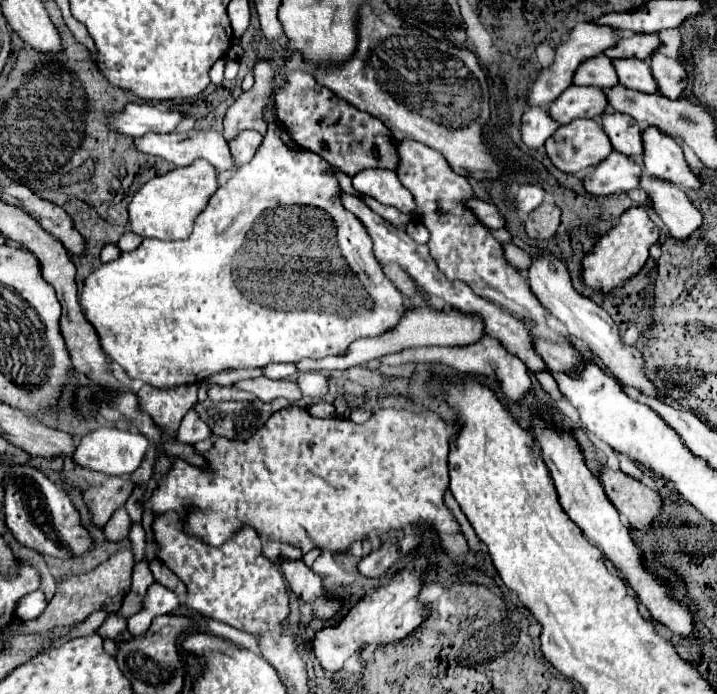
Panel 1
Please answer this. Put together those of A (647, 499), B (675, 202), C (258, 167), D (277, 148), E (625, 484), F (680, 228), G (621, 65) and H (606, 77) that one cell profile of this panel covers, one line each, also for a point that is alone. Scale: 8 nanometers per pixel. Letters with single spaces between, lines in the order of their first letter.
A E
B F
C D
G
H

